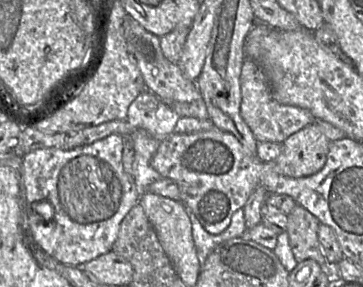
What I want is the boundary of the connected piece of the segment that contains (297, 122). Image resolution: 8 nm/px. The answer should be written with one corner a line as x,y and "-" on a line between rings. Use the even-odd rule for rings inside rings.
256,22
246,36
244,43
245,58
241,68
241,106
240,114
258,142
282,144
290,135
315,122
313,114
305,108
284,105
272,95
269,78
261,65
261,41
271,30
262,22

